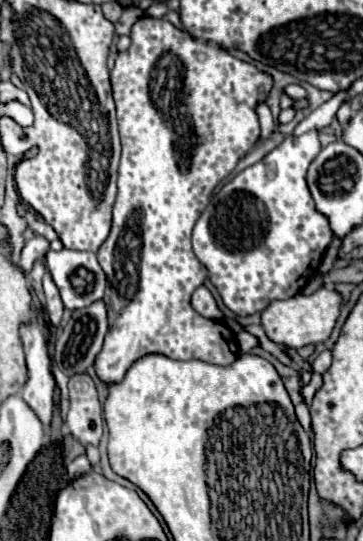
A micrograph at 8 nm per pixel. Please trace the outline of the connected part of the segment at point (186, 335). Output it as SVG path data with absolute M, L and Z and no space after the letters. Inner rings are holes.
M141 17L131 29L131 47L125 53L119 53L115 61L115 67L111 71L111 87L117 107L123 155L117 181L119 193L113 207L113 227L107 241L97 253L99 265L103 267L109 281L109 291L103 299L107 307L109 331L105 335L103 349L95 359L95 373L103 383L119 383L125 377L127 369L137 359L149 353L161 353L171 359L199 359L213 365L231 365L239 355L237 347L231 343L231 333L227 333L227 329L217 321L205 319L191 309L191 293L207 279L207 269L199 263L191 249L191 229L207 207L213 189L257 143L261 131L255 105L259 101L265 101L265 97L269 95L271 77L259 71L255 65L229 55L215 43L193 39L189 33L177 29L165 19ZM173 53L177 53L177 57L185 61L185 93L189 93L189 97L185 97L185 113L189 113L189 119L183 111L177 109L183 95L183 75L179 71L181 61Z

